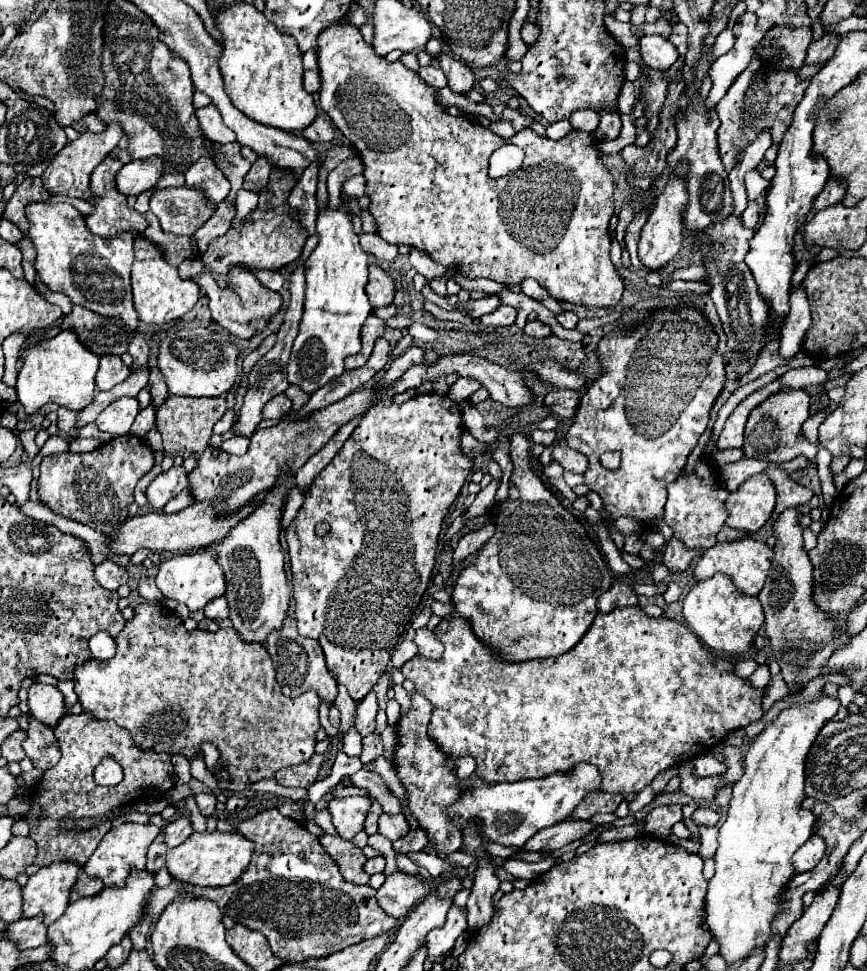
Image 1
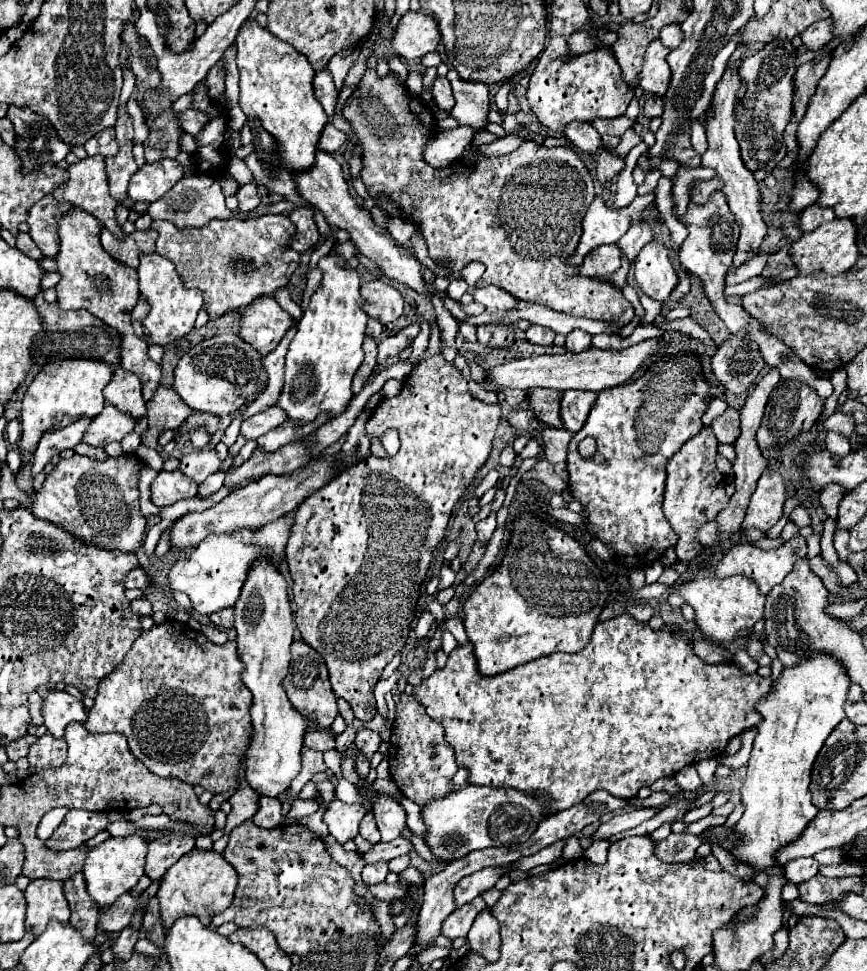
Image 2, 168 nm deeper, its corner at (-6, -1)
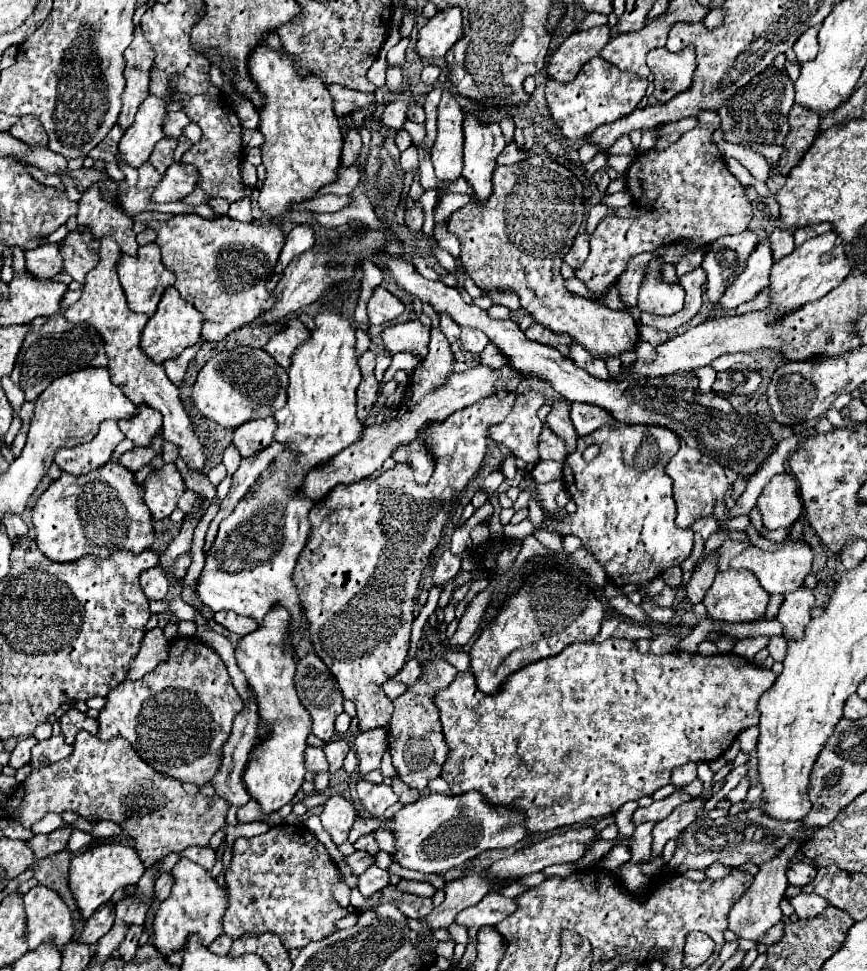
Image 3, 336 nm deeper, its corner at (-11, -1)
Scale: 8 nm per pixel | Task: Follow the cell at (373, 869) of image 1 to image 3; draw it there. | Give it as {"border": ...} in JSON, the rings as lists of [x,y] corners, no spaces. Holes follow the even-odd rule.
{"border":[[[370,865],[360,877],[358,877],[358,889],[364,897],[370,897],[374,891],[380,891],[388,885],[390,875],[386,869],[380,869],[378,865]]]}

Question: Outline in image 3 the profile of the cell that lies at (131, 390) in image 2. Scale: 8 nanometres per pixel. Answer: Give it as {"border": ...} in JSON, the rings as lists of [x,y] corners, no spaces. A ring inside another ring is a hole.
{"border":[[[144,403],[138,405],[138,415],[134,415],[134,419],[120,421],[120,431],[138,447],[148,445],[160,427],[162,427],[162,415],[158,415],[158,411],[146,407]]]}

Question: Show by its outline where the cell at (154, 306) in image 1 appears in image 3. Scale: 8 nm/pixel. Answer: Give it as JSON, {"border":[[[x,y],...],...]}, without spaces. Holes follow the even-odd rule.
{"border":[[[168,287],[166,295],[162,295],[158,303],[158,311],[154,313],[154,317],[150,317],[150,321],[142,331],[140,347],[156,363],[164,363],[166,359],[176,359],[186,347],[194,345],[200,339],[200,331],[202,331],[202,313],[192,303],[186,303],[178,295],[176,287]]]}

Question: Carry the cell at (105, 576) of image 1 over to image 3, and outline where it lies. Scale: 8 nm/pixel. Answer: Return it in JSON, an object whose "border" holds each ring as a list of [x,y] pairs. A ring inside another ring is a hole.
{"border":[[[160,565],[152,567],[152,569],[146,569],[142,575],[140,575],[140,585],[142,585],[142,591],[148,599],[164,599],[166,597],[166,591],[168,591],[168,579],[162,571]]]}

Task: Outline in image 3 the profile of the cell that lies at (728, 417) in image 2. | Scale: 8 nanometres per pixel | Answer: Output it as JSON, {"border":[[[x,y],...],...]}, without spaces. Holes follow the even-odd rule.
{"border":[[[712,391],[706,393],[706,395],[698,395],[698,393],[696,393],[696,401],[698,401],[700,405],[704,403],[704,407],[710,407],[710,409],[722,411],[722,413],[726,413],[726,415],[734,413],[734,407],[730,405],[730,401],[724,399],[724,397],[720,397],[720,395],[714,395]]]}

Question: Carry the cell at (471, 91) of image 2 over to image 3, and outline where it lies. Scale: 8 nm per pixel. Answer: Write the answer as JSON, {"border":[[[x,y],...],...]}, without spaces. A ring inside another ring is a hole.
{"border":[[[466,113],[464,119],[464,169],[462,175],[476,191],[476,201],[490,197],[490,179],[494,159],[506,147],[506,139],[498,123],[482,123],[476,113]]]}

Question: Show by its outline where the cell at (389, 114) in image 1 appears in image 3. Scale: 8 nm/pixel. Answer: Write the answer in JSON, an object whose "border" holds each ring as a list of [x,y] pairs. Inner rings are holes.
{"border":[[[532,155],[514,165],[498,165],[492,179],[492,195],[486,203],[470,201],[462,209],[456,209],[446,227],[460,241],[460,259],[484,293],[516,293],[524,311],[528,311],[538,323],[556,331],[568,333],[576,343],[586,347],[592,355],[620,355],[622,351],[634,349],[638,343],[638,327],[630,311],[614,311],[596,299],[586,299],[570,293],[560,275],[562,257],[574,245],[574,239],[584,225],[586,195],[580,179],[558,161],[548,155]]]}

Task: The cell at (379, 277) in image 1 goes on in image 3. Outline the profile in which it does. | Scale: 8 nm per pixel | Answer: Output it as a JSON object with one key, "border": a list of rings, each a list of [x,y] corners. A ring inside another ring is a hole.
{"border":[[[384,287],[374,289],[374,293],[368,301],[368,319],[372,325],[390,323],[396,317],[400,317],[402,311],[404,311],[404,303],[398,297],[394,297]]]}

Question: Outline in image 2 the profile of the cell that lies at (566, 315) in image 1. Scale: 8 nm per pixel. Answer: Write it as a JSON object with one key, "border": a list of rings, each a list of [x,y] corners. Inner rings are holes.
{"border":[[[575,329],[567,335],[567,343],[565,347],[571,351],[571,353],[581,353],[585,349],[591,347],[591,335],[587,331],[581,331],[581,329]]]}

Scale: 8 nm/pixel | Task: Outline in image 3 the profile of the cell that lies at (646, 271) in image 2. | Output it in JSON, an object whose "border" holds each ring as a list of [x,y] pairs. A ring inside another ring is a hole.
{"border":[[[654,259],[654,263],[650,263],[650,271],[646,271],[646,279],[642,281],[638,295],[638,307],[642,311],[654,315],[672,315],[678,313],[684,305],[686,291],[680,283],[664,281],[664,265],[664,259]]]}

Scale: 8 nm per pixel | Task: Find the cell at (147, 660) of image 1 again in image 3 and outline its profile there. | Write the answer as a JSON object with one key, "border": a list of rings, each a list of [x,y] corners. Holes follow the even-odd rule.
{"border":[[[182,637],[180,643],[170,641],[168,661],[162,661],[142,679],[124,679],[118,687],[114,687],[114,691],[110,691],[110,695],[106,695],[106,705],[98,715],[98,737],[106,741],[110,737],[122,735],[130,741],[136,753],[158,773],[174,777],[180,783],[196,783],[198,787],[202,787],[212,785],[212,779],[222,765],[222,747],[232,733],[232,721],[242,709],[244,701],[234,689],[220,655],[194,637]]]}

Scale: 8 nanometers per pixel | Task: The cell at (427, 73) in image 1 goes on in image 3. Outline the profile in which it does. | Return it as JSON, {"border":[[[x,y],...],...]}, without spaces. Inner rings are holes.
{"border":[[[444,89],[442,101],[438,105],[438,137],[432,147],[432,163],[436,169],[438,185],[446,179],[458,179],[462,173],[462,121],[462,107],[458,105],[454,93]]]}

